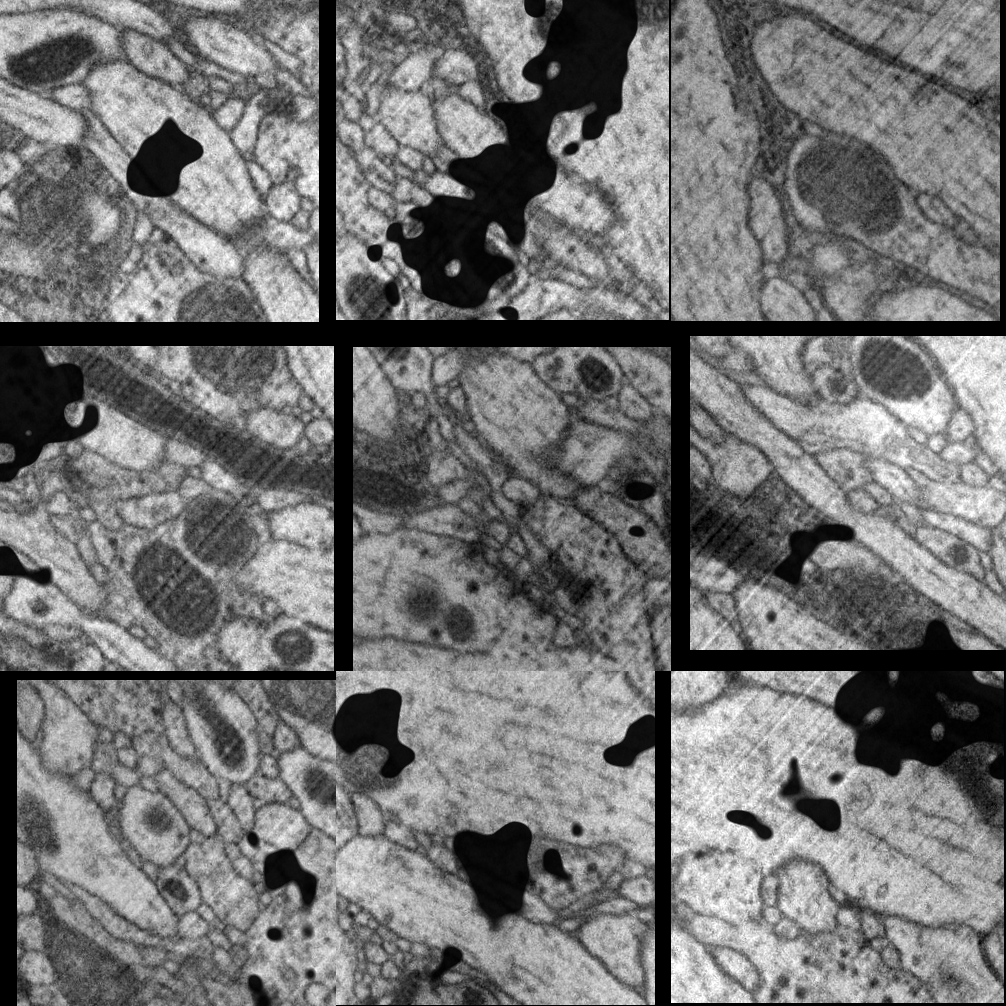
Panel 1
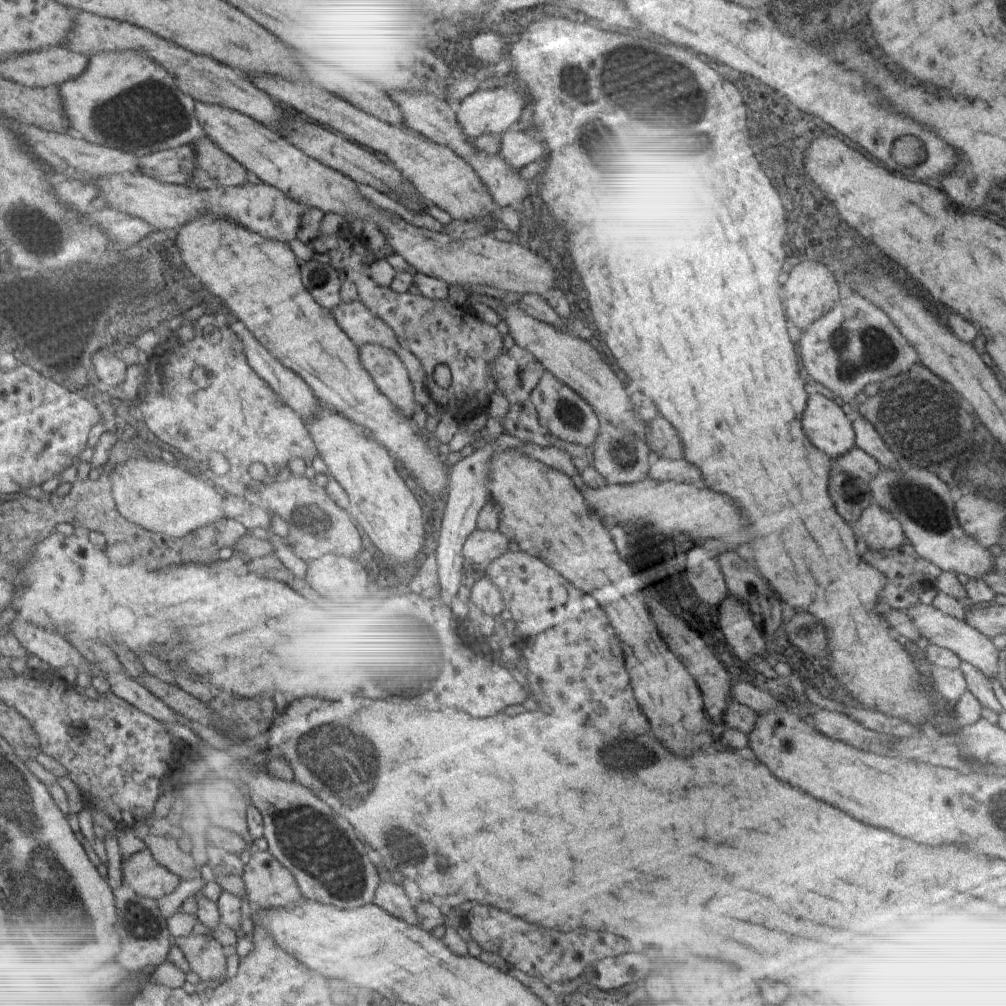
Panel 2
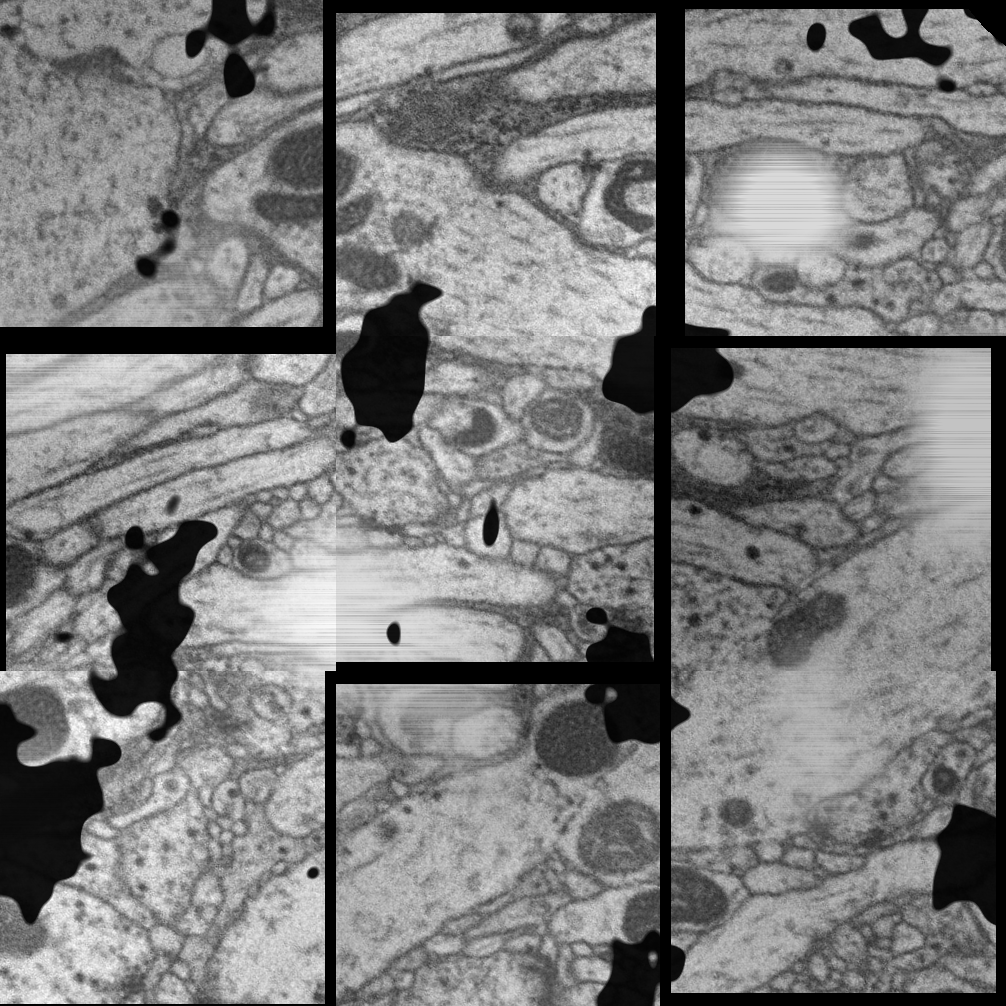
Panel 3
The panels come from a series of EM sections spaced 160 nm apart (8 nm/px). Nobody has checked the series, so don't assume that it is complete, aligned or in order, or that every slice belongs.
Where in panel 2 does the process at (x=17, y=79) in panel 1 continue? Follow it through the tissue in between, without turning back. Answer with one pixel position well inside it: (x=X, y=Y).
(x=125, y=101)

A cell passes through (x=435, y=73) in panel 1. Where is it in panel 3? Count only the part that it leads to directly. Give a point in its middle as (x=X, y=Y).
(x=282, y=278)

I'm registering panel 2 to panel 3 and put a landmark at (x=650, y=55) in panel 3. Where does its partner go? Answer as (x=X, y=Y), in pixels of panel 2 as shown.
(x=966, y=266)

